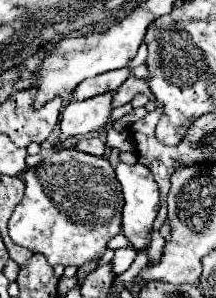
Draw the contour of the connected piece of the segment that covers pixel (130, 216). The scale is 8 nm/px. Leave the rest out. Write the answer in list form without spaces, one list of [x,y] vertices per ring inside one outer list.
[[[122,159],[116,161],[116,177],[122,183],[122,193],[124,193],[124,211],[122,211],[122,233],[126,235],[126,239],[130,241],[130,247],[136,249],[138,253],[144,253],[148,243],[150,243],[150,235],[152,235],[152,223],[156,219],[158,207],[160,207],[160,199],[158,199],[158,185],[152,177],[152,171],[148,171],[144,165],[136,163],[136,165],[128,165]]]

